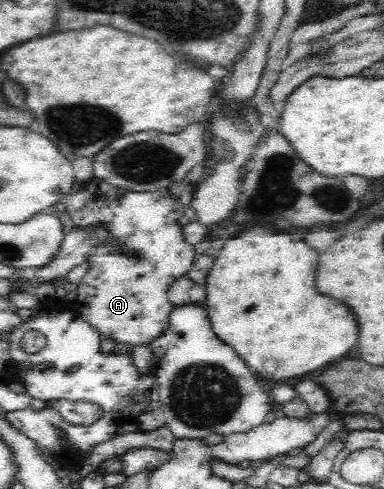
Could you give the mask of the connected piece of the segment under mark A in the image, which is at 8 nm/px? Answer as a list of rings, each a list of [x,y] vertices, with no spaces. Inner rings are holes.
[[[94,177],[85,180],[76,193],[69,193],[64,198],[64,204],[76,226],[89,228],[91,225],[108,225],[108,232],[112,233],[112,238],[106,243],[88,252],[86,259],[91,261],[91,268],[80,280],[75,299],[79,314],[99,331],[101,340],[109,338],[126,349],[137,345],[149,346],[170,325],[169,314],[175,306],[169,303],[167,286],[175,278],[185,276],[195,258],[193,245],[185,241],[182,226],[177,223],[184,215],[177,195],[169,194],[169,189],[125,190]]]

